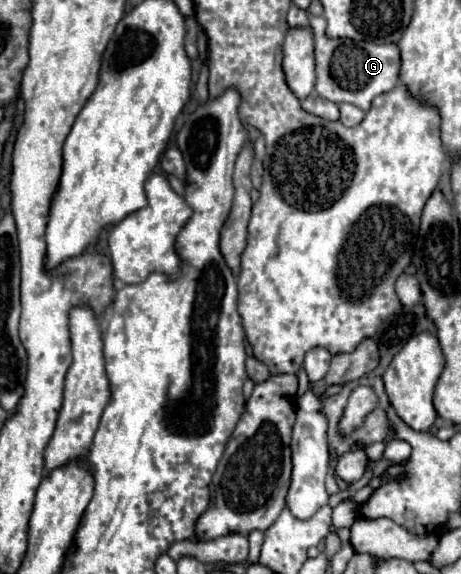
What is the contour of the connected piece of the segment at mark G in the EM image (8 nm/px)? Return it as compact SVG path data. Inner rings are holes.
M310 16L310 26L316 42L316 92L336 104L350 102L368 110L378 94L392 90L400 82L400 48L396 44L354 42L350 38L328 38L326 18Z

